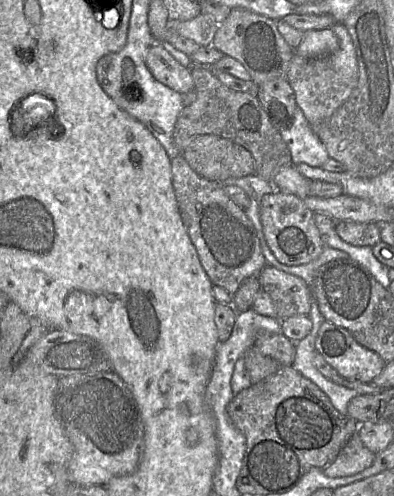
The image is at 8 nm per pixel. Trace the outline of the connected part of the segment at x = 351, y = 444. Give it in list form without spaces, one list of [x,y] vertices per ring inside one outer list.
[[[355,433],[336,459],[323,469],[323,473],[331,478],[352,476],[370,467],[374,463],[375,456]]]

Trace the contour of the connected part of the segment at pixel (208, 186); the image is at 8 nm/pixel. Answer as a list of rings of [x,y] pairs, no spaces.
[[[182,154],[171,159],[171,172],[179,212],[204,271],[213,285],[233,295],[243,280],[258,276],[267,264],[253,223],[228,197],[222,182],[198,175]]]

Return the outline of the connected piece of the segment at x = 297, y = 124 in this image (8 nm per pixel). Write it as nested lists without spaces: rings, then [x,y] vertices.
[[[298,106],[295,108],[291,126],[279,132],[291,153],[294,166],[304,163],[312,167],[321,167],[330,158]]]

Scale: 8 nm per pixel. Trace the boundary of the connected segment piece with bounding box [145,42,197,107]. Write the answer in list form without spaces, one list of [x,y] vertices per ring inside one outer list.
[[[155,42],[150,46],[146,53],[145,62],[157,81],[183,94],[184,107],[195,101],[197,95],[191,76],[191,68],[181,65],[161,43]]]

